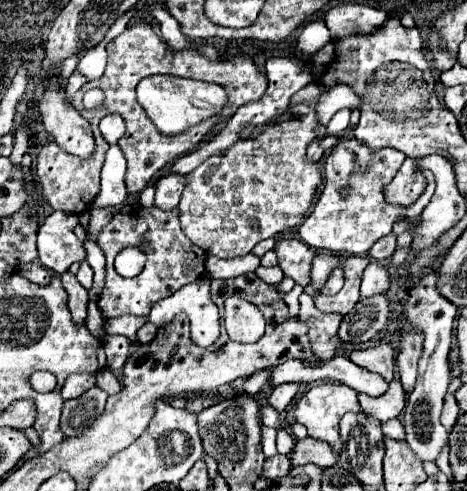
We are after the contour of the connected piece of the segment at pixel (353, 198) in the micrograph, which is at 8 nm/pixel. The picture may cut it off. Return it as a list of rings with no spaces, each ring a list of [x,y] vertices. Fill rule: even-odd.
[[[339,138],[337,146],[331,148],[331,154],[325,158],[323,176],[325,188],[313,208],[313,212],[299,226],[299,236],[305,244],[317,250],[331,252],[347,252],[347,254],[365,254],[373,242],[391,234],[391,226],[395,220],[405,216],[419,216],[427,202],[433,196],[435,182],[431,170],[423,170],[427,180],[425,192],[411,206],[395,206],[387,204],[383,196],[383,188],[393,180],[401,166],[401,152],[393,148],[371,150],[367,144],[359,144],[357,138]],[[349,188],[349,194],[343,196],[341,190]]]

